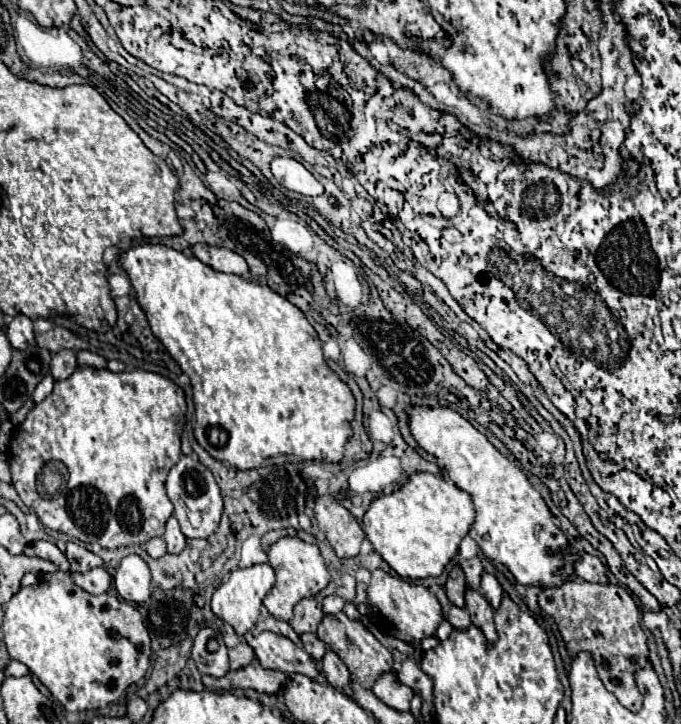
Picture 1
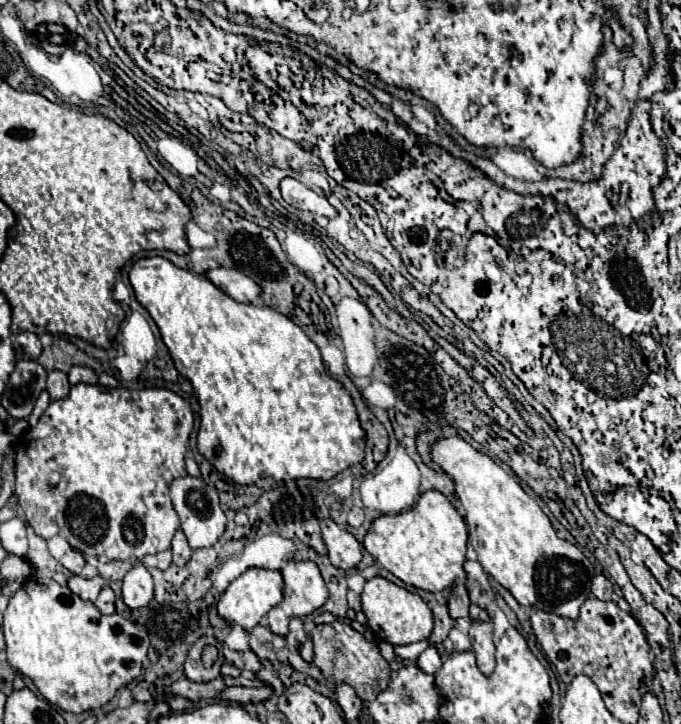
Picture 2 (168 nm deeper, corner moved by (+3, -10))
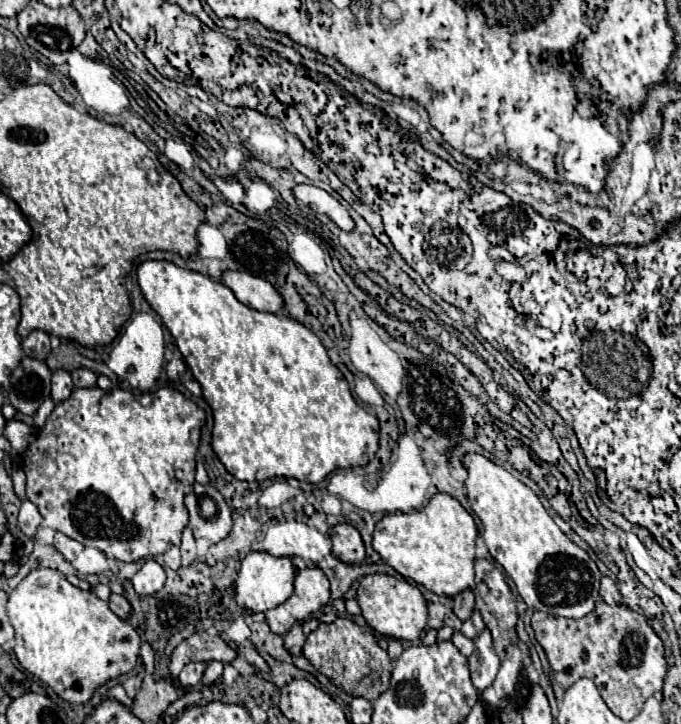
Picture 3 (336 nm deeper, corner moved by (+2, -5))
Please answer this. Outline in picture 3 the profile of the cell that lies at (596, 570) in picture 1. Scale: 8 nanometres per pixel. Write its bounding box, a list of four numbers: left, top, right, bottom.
[600,577,622,605]

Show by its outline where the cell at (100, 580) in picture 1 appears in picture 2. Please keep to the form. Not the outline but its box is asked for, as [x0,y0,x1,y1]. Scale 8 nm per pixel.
[95,584,115,614]

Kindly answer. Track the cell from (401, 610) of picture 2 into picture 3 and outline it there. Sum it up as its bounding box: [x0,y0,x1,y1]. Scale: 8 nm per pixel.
[356,573,428,641]

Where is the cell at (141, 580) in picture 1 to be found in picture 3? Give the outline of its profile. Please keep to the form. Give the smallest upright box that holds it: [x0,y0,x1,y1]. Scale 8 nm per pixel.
[132,559,166,595]

